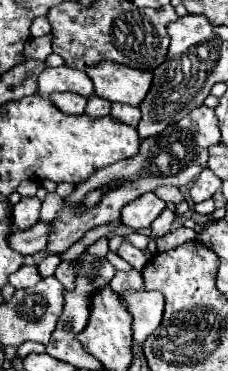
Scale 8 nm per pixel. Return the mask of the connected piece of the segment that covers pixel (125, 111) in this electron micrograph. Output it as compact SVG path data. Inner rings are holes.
M112 104L112 110L110 114L124 122L124 124L130 124L130 126L138 126L138 120L140 120L140 110L136 106L128 106L128 104Z

